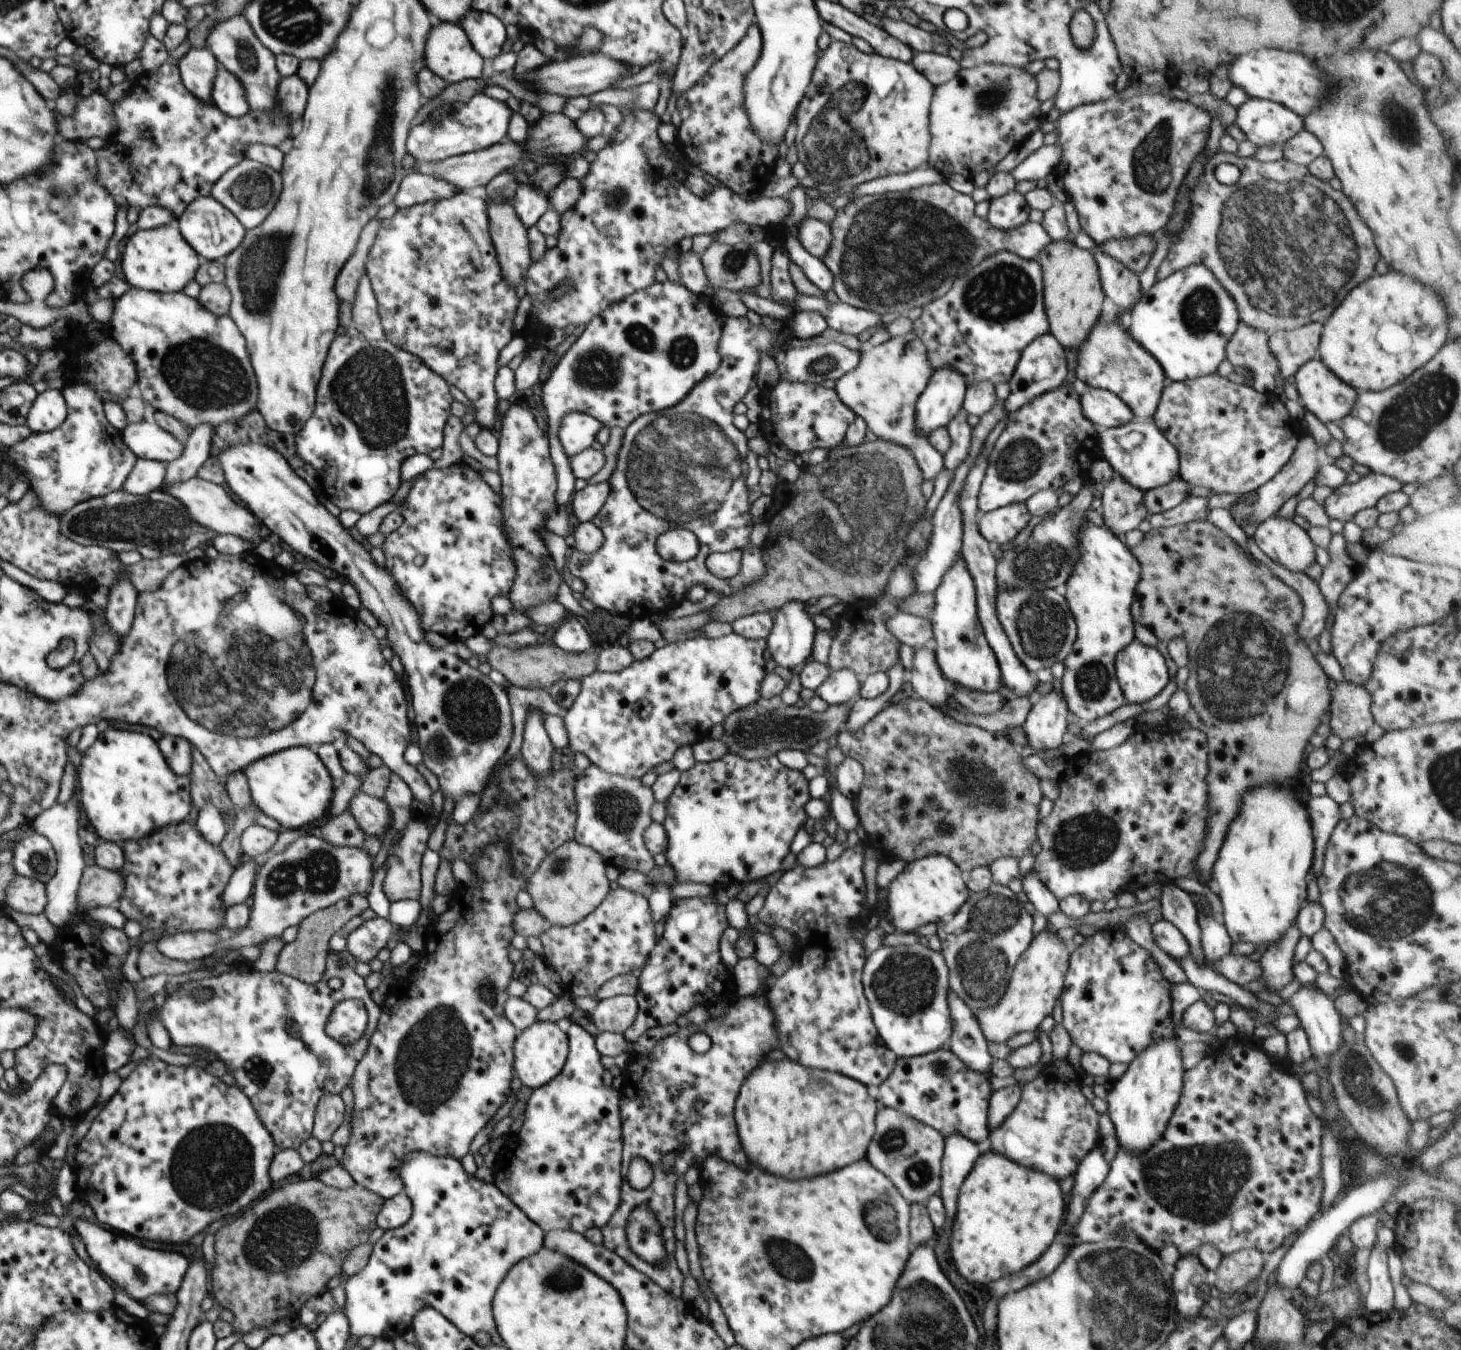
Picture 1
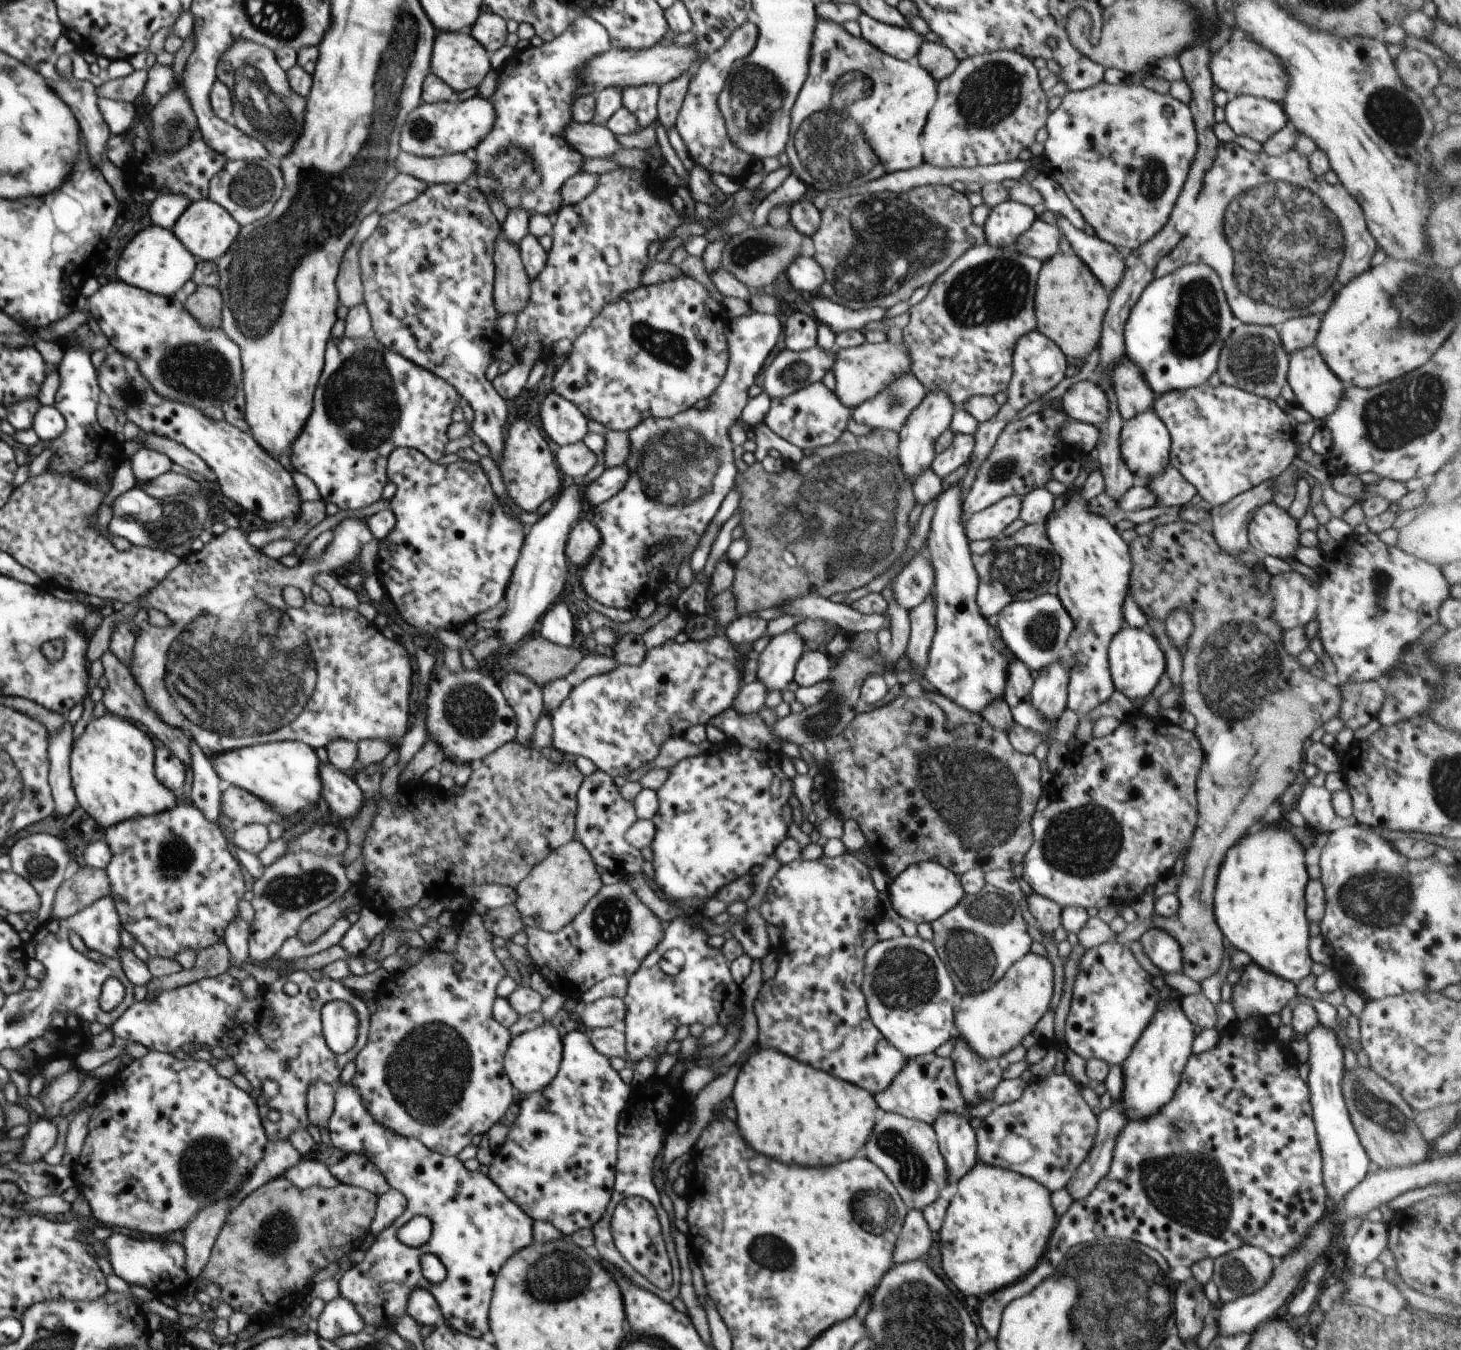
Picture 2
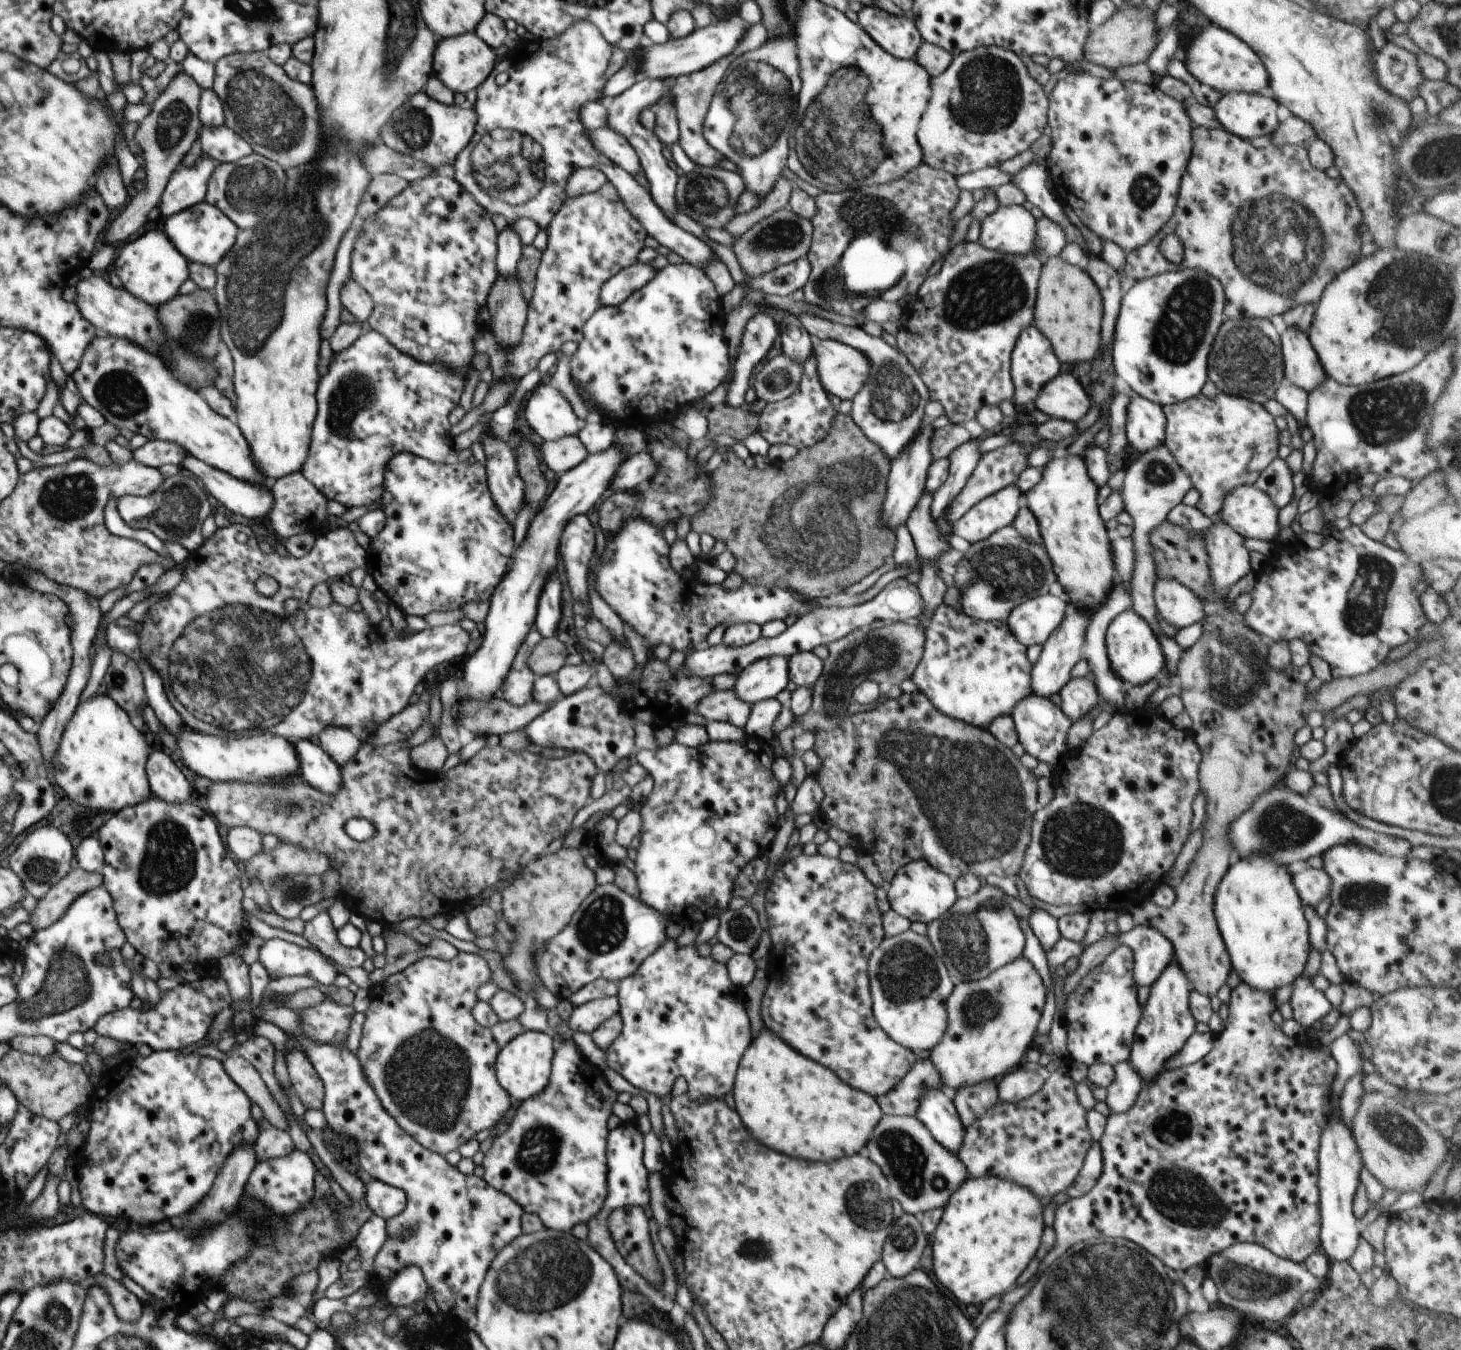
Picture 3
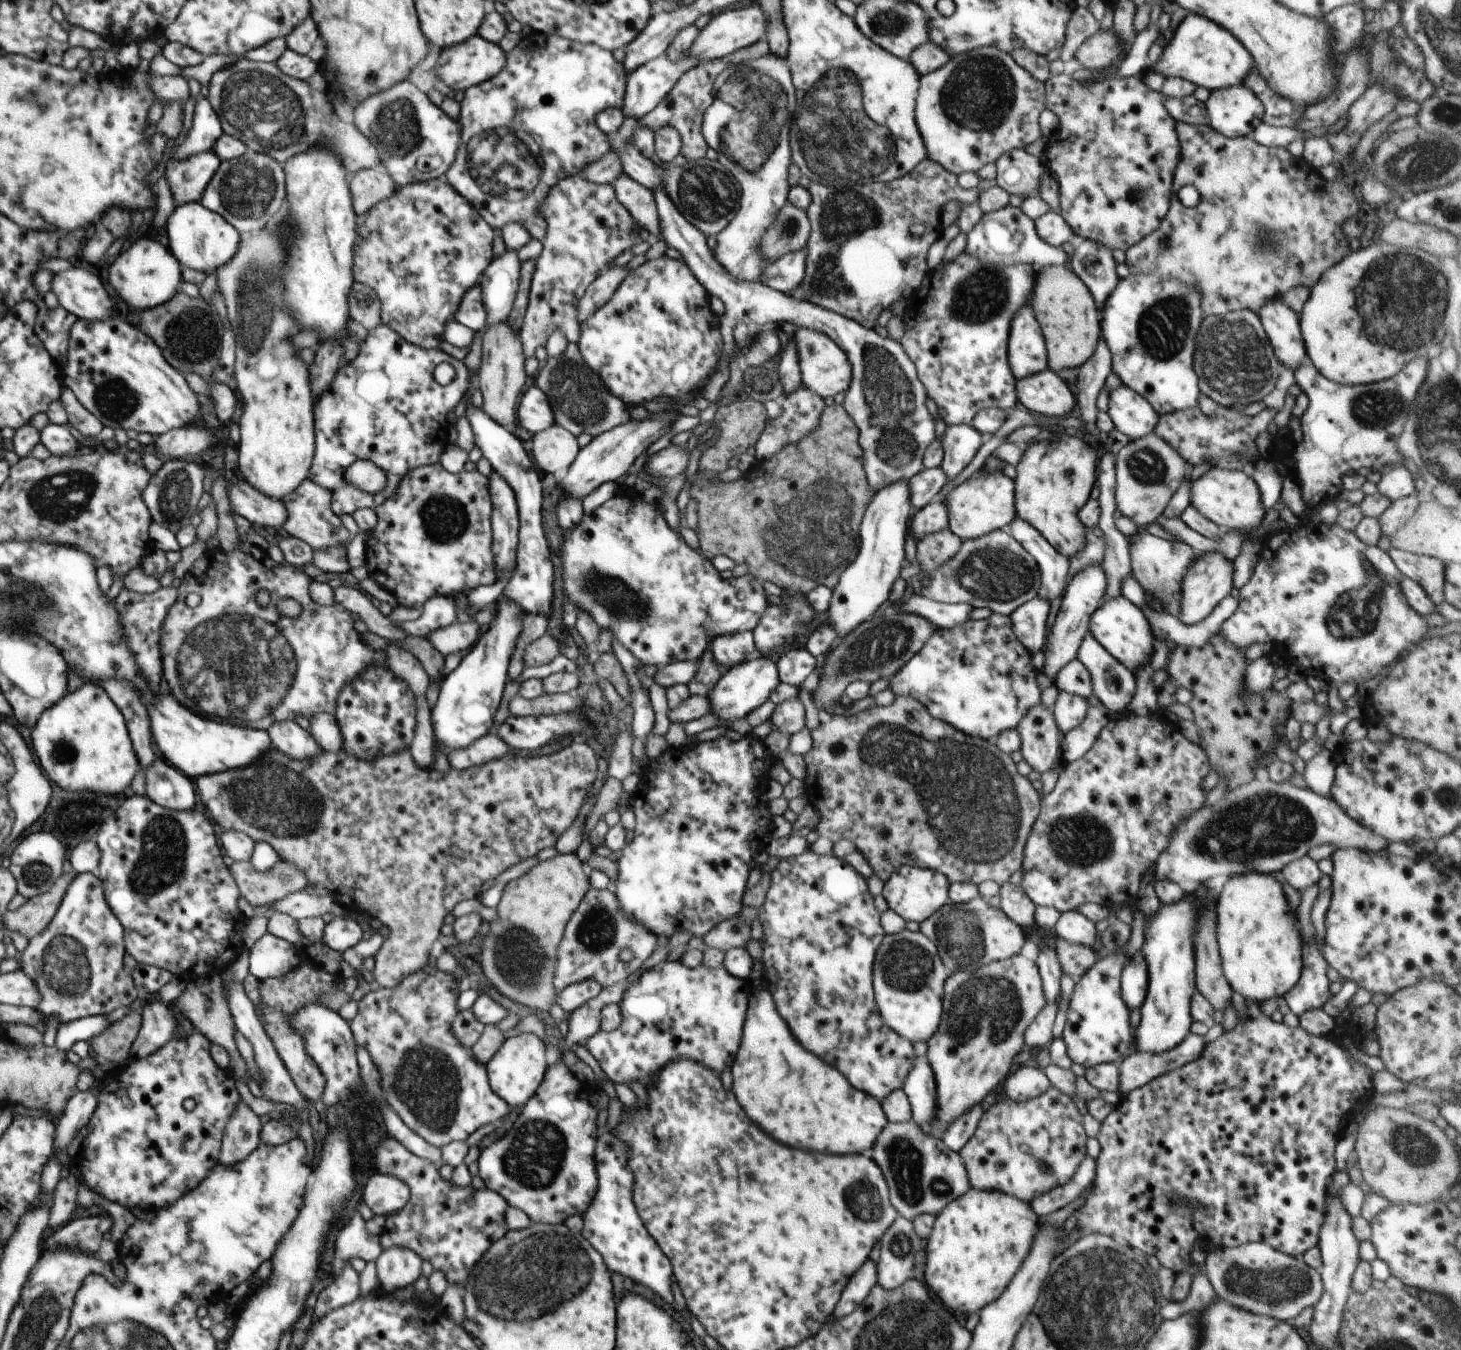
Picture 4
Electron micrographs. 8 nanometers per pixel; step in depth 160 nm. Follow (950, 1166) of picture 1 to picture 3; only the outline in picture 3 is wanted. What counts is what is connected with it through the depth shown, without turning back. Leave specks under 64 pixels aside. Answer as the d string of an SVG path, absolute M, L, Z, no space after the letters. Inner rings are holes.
M930 1089L919 1099L915 1114L930 1134L951 1153L958 1154L966 1134L951 1095L943 1090Z

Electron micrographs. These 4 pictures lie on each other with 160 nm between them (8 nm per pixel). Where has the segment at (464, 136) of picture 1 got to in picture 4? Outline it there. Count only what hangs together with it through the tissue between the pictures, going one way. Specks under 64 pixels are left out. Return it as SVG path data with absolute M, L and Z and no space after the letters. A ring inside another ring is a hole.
M409 80L402 81L378 96L364 100L354 110L354 122L376 144L384 170L394 179L397 188L411 182L429 181L443 178L445 172L452 166L458 147L461 145L461 124L436 106L427 93L422 92Z

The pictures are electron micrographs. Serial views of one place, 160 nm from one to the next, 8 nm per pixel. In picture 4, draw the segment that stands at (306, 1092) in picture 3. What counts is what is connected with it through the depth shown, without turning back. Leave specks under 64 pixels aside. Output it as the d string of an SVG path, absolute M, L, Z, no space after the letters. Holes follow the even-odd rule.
M301 962L296 969L280 978L266 979L261 983L262 1012L264 1013L264 1028L267 1035L272 1039L278 1056L282 1059L284 1066L298 1090L310 1102L318 1102L325 1089L325 1078L322 1076L318 1065L306 1052L301 1034L289 1025L291 1014L297 1013L303 1006L317 1003L319 992L330 992L338 990L336 976L320 970L318 966L310 962Z

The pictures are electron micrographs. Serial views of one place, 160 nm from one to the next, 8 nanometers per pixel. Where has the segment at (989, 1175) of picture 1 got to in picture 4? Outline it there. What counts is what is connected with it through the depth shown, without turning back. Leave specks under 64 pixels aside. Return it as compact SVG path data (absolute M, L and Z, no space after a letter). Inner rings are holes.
M970 1188L950 1201L940 1213L926 1240L926 1283L944 1304L960 1312L978 1312L994 1302L1033 1245L1041 1218L1030 1203L1000 1191Z

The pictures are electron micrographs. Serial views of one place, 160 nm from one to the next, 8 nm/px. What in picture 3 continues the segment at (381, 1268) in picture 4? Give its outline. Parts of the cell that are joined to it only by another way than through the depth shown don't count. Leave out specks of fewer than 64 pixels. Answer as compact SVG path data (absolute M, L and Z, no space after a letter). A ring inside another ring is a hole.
M407 1266L389 1281L384 1292L392 1306L412 1306L428 1296L429 1286L420 1267Z

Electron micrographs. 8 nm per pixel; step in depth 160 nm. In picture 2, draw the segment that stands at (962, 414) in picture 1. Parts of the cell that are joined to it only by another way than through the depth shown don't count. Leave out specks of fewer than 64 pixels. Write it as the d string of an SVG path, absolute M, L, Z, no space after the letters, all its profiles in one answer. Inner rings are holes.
M953 433L950 446L940 454L936 454L935 459L931 462L933 472L936 472L943 481L949 473L969 462L974 447L974 434Z

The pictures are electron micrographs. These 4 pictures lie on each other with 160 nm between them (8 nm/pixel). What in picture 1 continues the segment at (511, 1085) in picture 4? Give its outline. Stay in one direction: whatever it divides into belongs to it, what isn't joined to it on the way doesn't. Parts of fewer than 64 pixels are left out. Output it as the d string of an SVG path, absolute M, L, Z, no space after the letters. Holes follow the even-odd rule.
M537 1021L526 1030L518 1033L515 1042L515 1062L513 1072L522 1084L537 1089L548 1084L562 1072L569 1053L567 1034L557 1023Z

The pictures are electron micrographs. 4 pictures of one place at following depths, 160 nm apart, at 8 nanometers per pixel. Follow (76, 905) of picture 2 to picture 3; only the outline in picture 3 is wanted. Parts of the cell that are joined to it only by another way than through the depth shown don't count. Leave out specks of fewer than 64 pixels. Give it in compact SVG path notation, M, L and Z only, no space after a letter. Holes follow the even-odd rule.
M74 867L72 873L57 882L46 896L42 897L36 908L30 912L30 924L34 930L45 929L60 921L69 906L89 890L97 889L104 884L101 873L85 871L82 867Z

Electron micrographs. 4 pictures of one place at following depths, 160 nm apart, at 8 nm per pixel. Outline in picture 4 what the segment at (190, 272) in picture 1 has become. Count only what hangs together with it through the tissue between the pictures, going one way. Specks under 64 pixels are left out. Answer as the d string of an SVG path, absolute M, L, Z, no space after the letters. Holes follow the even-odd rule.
M147 236L135 238L125 247L116 260L107 268L110 284L128 305L141 311L164 305L180 289L183 280L180 262L160 239Z

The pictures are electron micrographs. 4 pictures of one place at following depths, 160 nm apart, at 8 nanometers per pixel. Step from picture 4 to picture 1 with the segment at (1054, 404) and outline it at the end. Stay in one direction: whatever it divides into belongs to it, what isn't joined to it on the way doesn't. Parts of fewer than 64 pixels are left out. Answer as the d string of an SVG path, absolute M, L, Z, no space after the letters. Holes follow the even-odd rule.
M1090 387L1080 396L1083 413L1096 428L1121 427L1134 418L1133 410L1112 391Z

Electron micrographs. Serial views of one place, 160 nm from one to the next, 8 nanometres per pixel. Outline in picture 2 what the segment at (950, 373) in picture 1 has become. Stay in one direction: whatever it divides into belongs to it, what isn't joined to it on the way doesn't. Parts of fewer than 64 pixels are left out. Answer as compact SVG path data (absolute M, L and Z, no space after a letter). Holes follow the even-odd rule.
M943 390L930 391L909 414L899 432L899 465L907 479L913 482L922 474L935 459L935 444L938 437L948 428L950 420L959 408L950 400L949 394Z

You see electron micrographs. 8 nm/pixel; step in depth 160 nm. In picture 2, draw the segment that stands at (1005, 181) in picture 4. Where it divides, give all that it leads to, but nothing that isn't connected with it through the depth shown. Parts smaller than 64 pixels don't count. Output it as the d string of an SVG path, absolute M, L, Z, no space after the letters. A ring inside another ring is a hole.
M1058 213L1058 216L1056 226L1061 230L1061 234L1068 238L1072 252L1086 263L1100 284L1109 293L1112 292L1119 285L1125 271L1124 254L1096 235L1089 236L1078 230L1064 215Z

